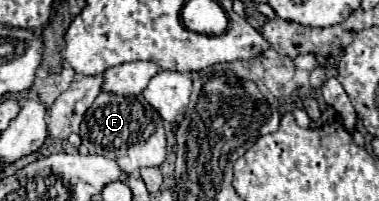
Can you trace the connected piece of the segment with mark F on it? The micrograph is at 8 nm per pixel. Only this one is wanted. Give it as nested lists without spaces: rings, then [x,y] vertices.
[[[102,91],[92,107],[86,111],[86,127],[90,143],[98,155],[114,159],[126,173],[134,173],[140,167],[158,167],[168,157],[168,139],[164,123],[158,111],[142,97],[118,97],[114,93]]]

